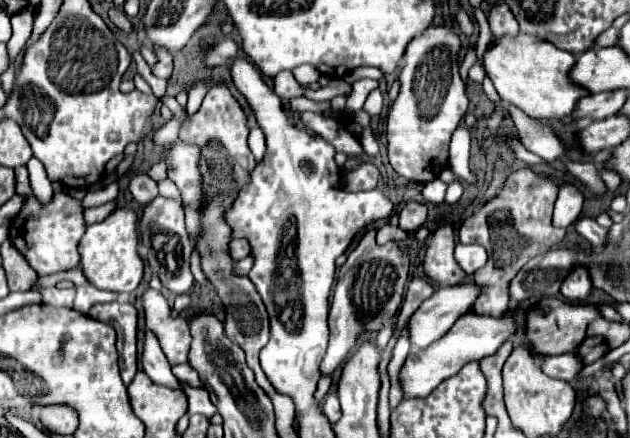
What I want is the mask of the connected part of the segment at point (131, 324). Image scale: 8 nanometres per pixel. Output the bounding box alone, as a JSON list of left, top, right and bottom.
[90,298,138,385]

